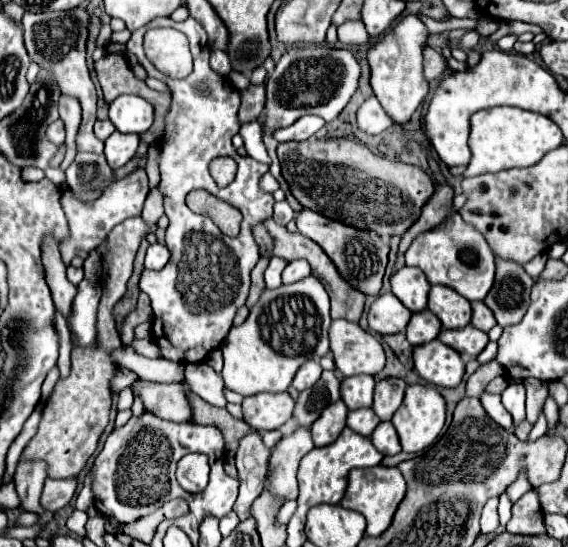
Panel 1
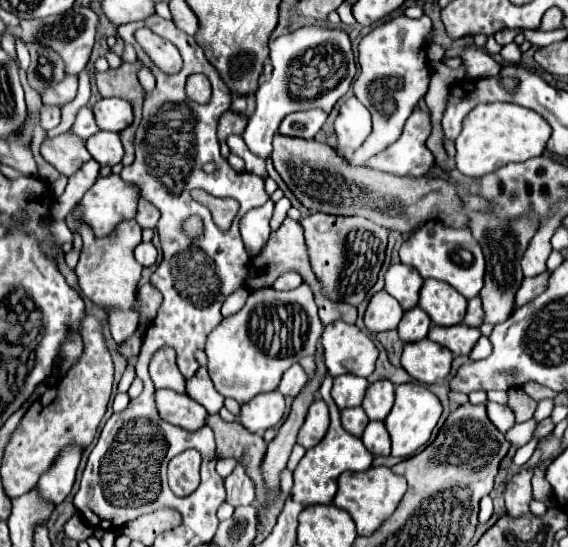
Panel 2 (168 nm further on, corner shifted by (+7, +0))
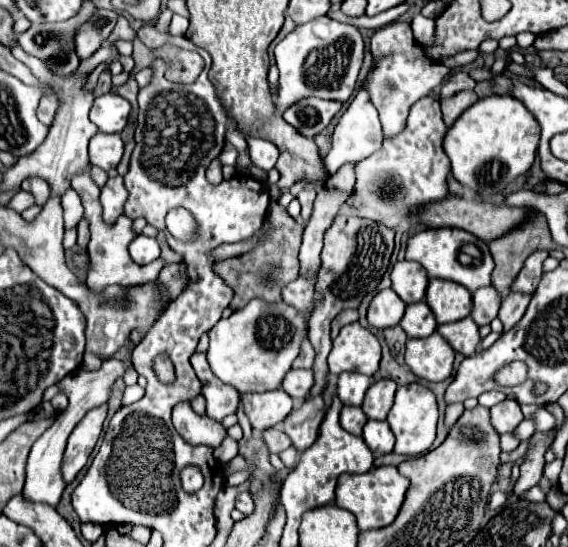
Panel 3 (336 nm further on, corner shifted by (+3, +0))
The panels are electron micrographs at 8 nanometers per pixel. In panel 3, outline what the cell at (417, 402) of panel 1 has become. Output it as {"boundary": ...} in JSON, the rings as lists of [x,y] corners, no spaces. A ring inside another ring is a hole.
{"boundary":[[[409,383],[409,385],[399,387],[397,393],[395,393],[393,407],[391,407],[389,415],[387,415],[387,423],[391,425],[391,429],[395,433],[395,439],[397,439],[393,451],[399,453],[399,455],[407,455],[407,457],[427,453],[429,447],[435,441],[437,417],[439,417],[437,401],[435,401],[435,395],[427,387],[423,387],[419,383]]]}

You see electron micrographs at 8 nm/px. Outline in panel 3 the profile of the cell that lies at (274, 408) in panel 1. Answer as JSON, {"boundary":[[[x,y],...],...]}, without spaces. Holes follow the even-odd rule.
{"boundary":[[[273,389],[273,391],[265,391],[265,393],[247,393],[241,397],[241,405],[245,415],[249,417],[249,423],[253,429],[265,431],[267,427],[275,427],[277,423],[281,423],[289,413],[291,413],[291,397],[287,397],[287,393],[283,393],[283,389]]]}

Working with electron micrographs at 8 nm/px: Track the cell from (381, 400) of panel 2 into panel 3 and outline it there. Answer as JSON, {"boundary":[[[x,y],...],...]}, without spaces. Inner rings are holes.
{"boundary":[[[381,379],[381,381],[375,381],[371,385],[371,389],[367,391],[367,397],[361,405],[363,413],[369,417],[369,419],[379,419],[383,421],[393,405],[393,397],[395,397],[395,391],[397,391],[397,383],[391,381],[391,379]]]}

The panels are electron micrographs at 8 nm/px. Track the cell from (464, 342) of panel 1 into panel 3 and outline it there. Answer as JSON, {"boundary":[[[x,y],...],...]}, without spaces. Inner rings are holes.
{"boundary":[[[465,317],[461,321],[453,321],[453,323],[443,323],[437,327],[437,333],[443,335],[447,339],[447,343],[463,355],[473,355],[477,343],[481,341],[479,337],[479,327],[471,317]]]}

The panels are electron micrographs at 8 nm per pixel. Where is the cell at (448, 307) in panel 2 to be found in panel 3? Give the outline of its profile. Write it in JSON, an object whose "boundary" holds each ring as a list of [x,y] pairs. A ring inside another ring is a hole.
{"boundary":[[[429,279],[425,301],[435,313],[437,323],[459,321],[471,313],[471,293],[447,279]]]}

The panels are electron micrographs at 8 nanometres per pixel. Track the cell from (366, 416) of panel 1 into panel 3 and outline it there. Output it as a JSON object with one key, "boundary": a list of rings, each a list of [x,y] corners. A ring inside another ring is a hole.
{"boundary":[[[343,407],[341,409],[341,427],[353,435],[361,435],[367,417],[361,407]]]}

